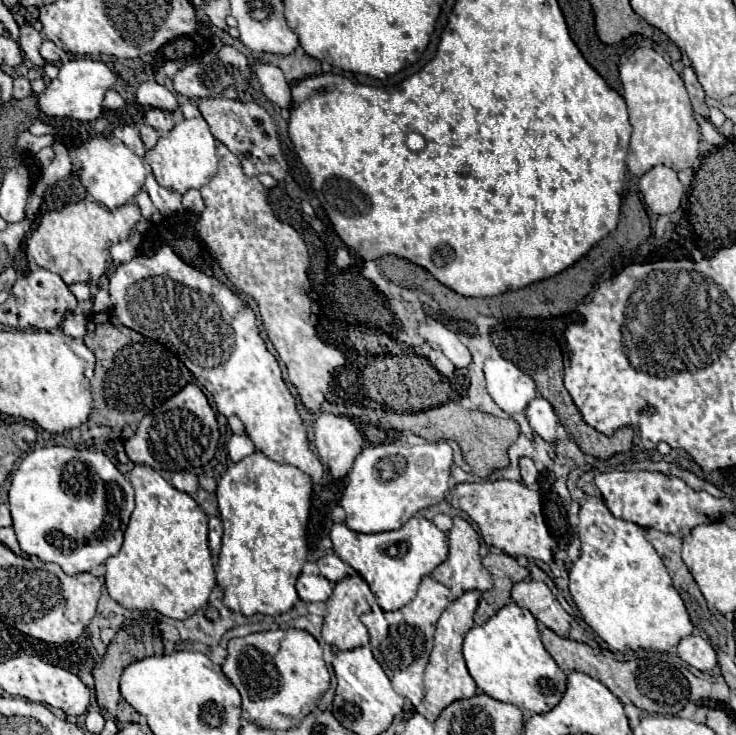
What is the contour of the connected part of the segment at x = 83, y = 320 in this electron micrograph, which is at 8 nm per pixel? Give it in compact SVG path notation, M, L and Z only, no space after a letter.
M68 314L64 318L64 334L66 336L72 336L72 338L82 338L86 334L86 324L88 324L88 318L84 314Z

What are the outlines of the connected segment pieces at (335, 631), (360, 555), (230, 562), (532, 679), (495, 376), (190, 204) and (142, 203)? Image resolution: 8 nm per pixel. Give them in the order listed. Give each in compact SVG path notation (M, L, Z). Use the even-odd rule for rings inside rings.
M348 576L334 584L334 594L326 602L326 616L322 626L322 638L338 650L352 650L366 646L370 636L360 622L358 600L364 598L360 576Z
M410 518L398 530L376 534L354 532L346 522L336 522L330 530L330 540L334 544L334 552L370 584L382 610L398 610L406 606L416 596L420 580L448 556L446 534L426 518Z
M260 452L246 456L244 460L230 466L224 476L218 480L216 496L220 518L224 522L222 550L216 564L216 584L220 586L224 606L242 616L266 614L280 616L288 612L298 602L298 592L294 588L296 578L306 564L306 522L310 514L310 494L312 482L310 476L294 466L284 466L268 460Z
M514 602L500 608L488 622L470 628L464 636L464 660L470 676L484 694L514 704L520 710L544 714L560 702L566 690L566 674L542 646L536 618Z
M488 358L484 362L488 394L508 414L524 412L536 396L534 380L506 358Z
M190 190L184 194L184 208L190 212L202 212L204 210L204 202L200 196L200 190Z
M142 188L140 192L138 192L138 196L136 196L136 204L140 206L140 210L142 210L142 216L150 216L150 214L154 214L157 212L156 208L154 208L154 204L152 204L152 200L150 200L150 196L146 196L146 190Z

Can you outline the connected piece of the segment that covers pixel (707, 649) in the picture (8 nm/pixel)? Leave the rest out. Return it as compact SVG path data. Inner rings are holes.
M696 634L684 638L678 644L678 656L686 664L698 668L700 672L708 672L718 664L718 654L714 652L712 644L708 640L704 640L702 636L696 636Z

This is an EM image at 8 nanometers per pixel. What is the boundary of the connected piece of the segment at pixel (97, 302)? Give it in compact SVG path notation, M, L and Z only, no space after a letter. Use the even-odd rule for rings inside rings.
M99 290L98 294L92 298L92 310L90 314L98 314L108 310L109 293L106 290Z

